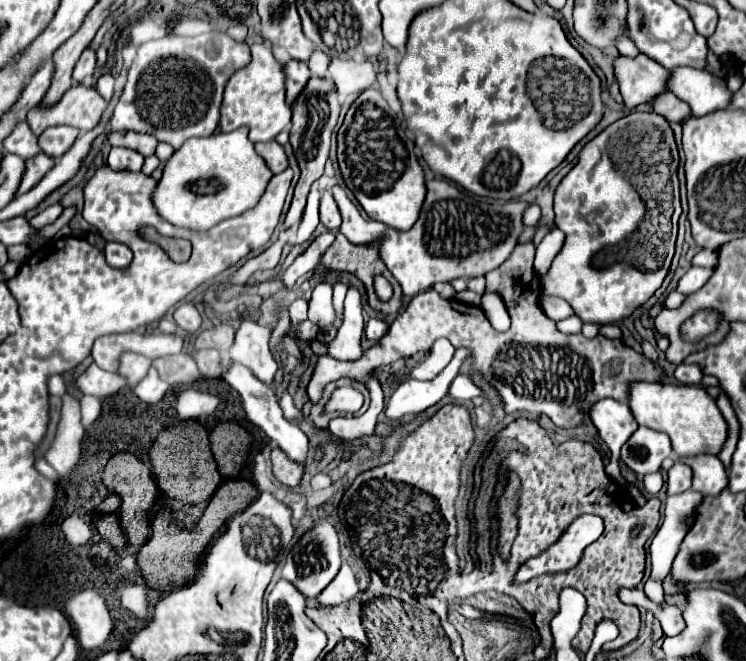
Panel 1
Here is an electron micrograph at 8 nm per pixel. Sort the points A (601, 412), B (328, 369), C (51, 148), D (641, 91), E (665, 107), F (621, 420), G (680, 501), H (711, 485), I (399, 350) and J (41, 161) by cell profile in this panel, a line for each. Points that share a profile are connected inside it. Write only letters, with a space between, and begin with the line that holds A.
A F
B I
C
D
E
G
H
J

